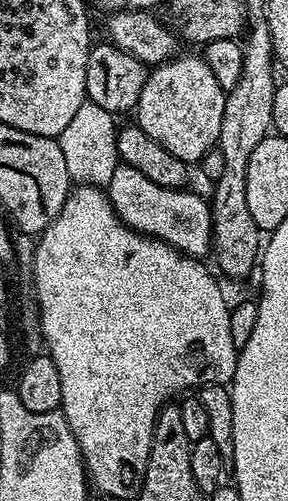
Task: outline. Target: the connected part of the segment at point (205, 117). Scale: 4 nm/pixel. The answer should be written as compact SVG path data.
M199 53L184 54L151 67L142 96L138 96L134 122L166 152L189 164L199 163L220 141L226 91L214 80L214 72Z

